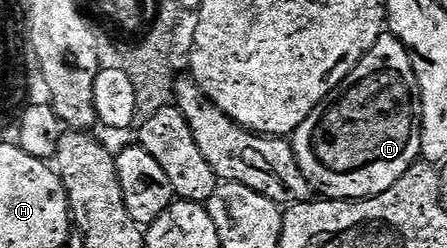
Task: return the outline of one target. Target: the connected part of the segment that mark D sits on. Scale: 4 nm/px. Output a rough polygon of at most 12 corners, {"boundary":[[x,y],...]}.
{"boundary":[[384,33],[321,112],[337,198],[371,199],[423,158],[422,89]]}

